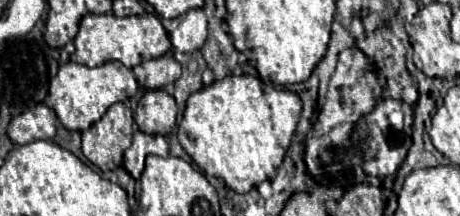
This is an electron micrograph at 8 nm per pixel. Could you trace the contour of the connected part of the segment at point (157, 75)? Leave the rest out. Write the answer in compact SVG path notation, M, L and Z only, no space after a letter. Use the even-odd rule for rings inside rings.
M161 56L135 66L133 72L143 90L159 90L181 76L181 66L173 56Z

